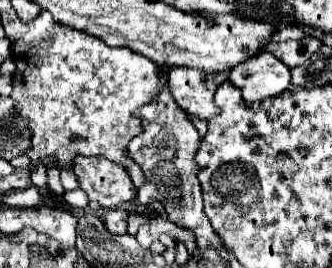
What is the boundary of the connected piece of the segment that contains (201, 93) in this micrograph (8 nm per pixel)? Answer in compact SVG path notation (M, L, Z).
M168 69L168 85L176 103L200 119L210 119L218 113L214 93L220 83L228 79L228 69L222 73L202 73L202 69Z

